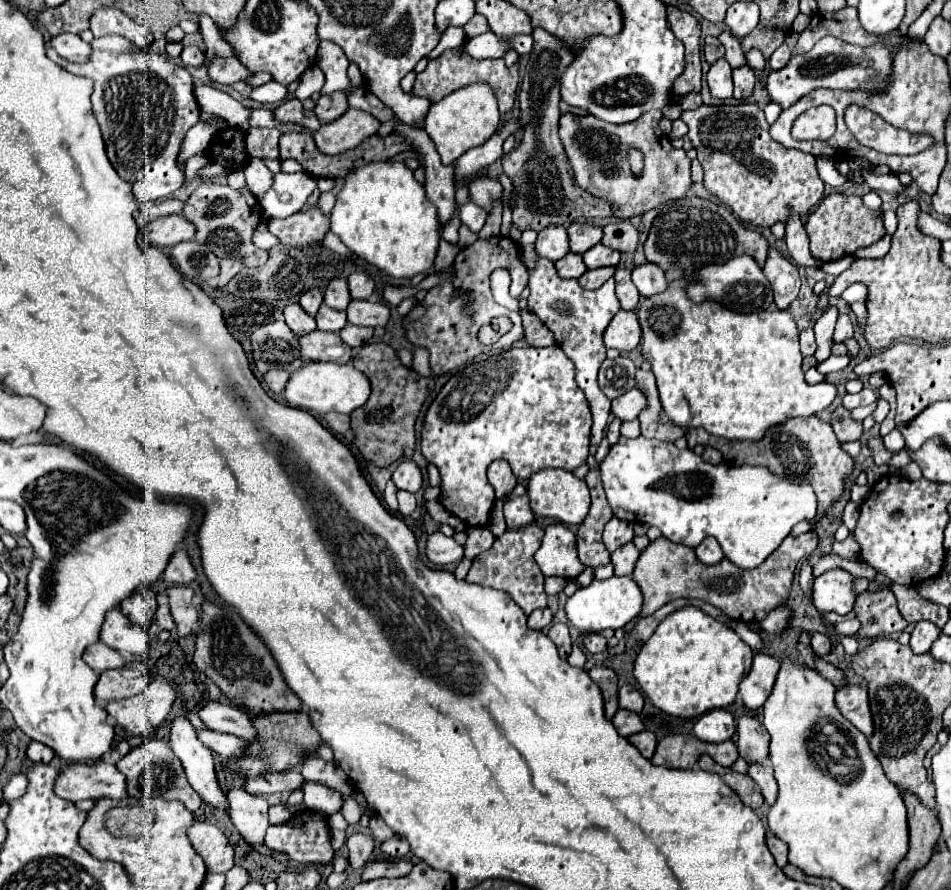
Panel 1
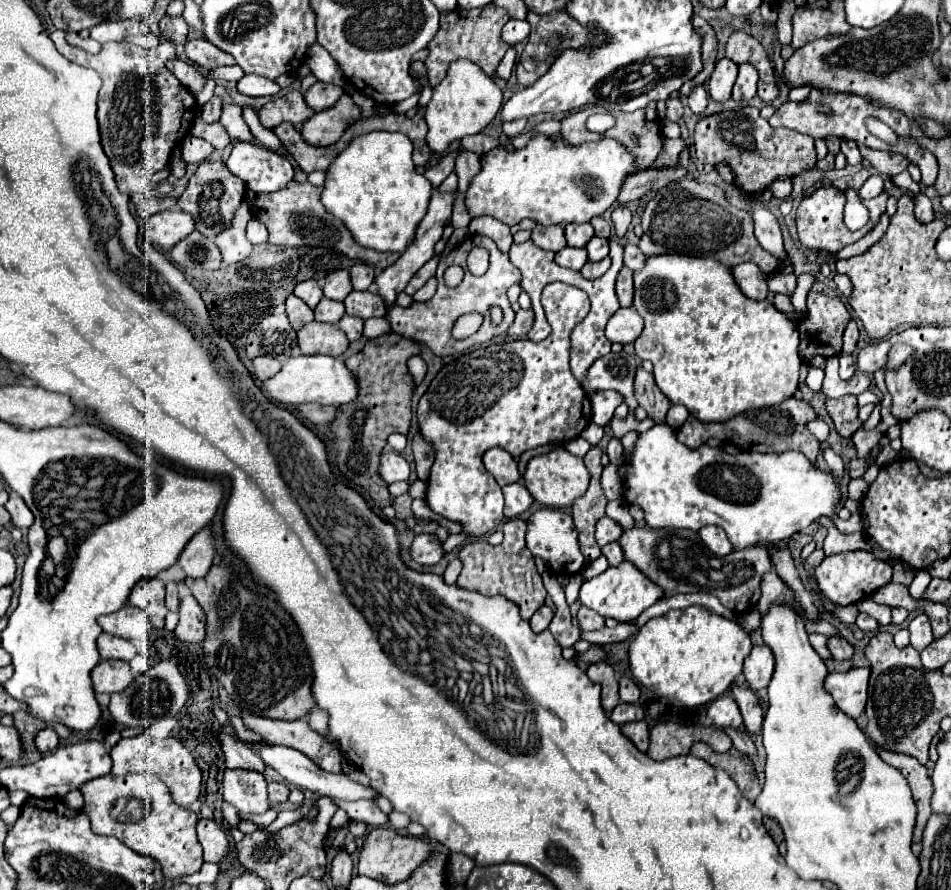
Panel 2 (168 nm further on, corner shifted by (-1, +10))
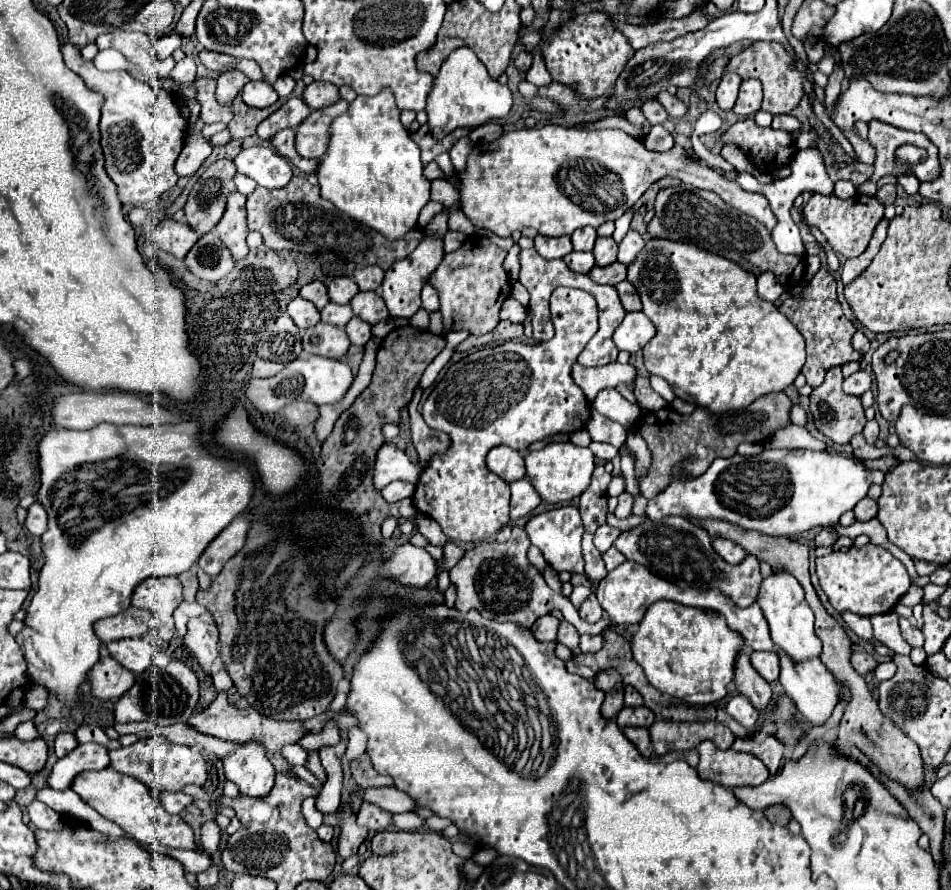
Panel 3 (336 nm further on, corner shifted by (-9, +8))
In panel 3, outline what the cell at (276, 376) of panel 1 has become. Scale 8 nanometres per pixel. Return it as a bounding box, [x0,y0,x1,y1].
[252,358,282,378]

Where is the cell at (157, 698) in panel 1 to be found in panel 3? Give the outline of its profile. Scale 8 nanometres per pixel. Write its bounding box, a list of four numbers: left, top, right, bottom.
[116,660,198,726]

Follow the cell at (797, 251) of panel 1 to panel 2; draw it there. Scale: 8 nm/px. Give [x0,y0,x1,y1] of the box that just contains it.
[771,178,792,200]

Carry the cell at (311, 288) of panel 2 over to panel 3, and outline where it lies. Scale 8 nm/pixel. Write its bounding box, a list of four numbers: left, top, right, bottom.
[300,282,328,310]

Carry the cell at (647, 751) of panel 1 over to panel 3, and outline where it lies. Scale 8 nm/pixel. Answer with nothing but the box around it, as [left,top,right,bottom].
[622,728,654,758]

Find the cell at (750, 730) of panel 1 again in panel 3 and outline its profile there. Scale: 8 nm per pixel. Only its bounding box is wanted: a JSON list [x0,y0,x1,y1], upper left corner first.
[734,650,772,710]

